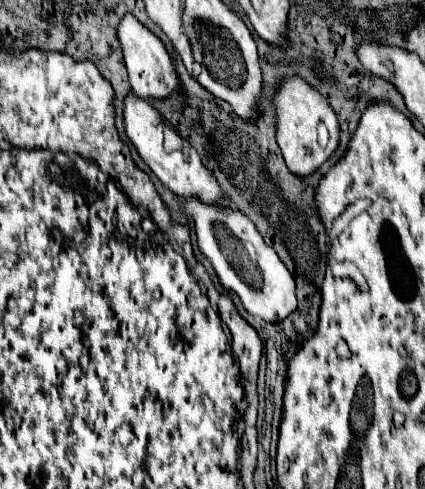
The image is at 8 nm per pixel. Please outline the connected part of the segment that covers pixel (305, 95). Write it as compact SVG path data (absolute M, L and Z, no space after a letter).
M301 78L283 80L275 96L277 142L291 174L311 176L339 146L339 122L327 100Z

